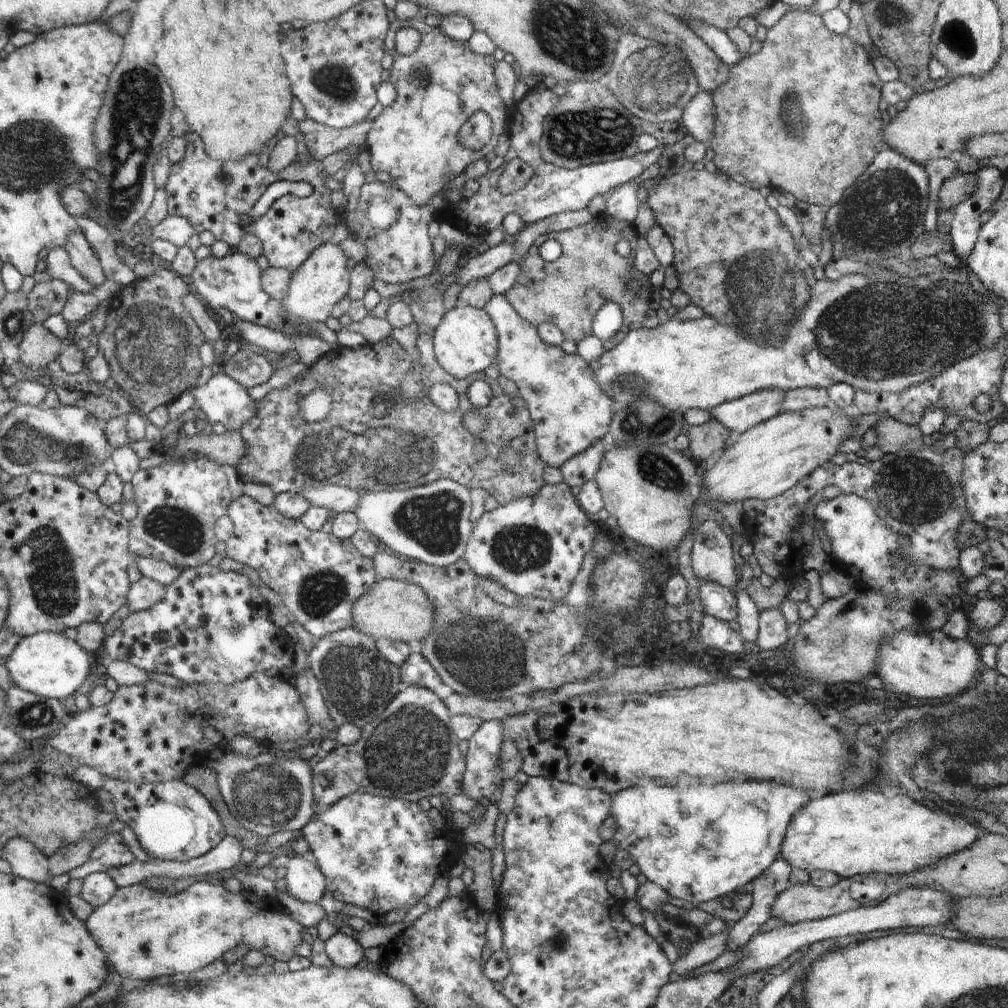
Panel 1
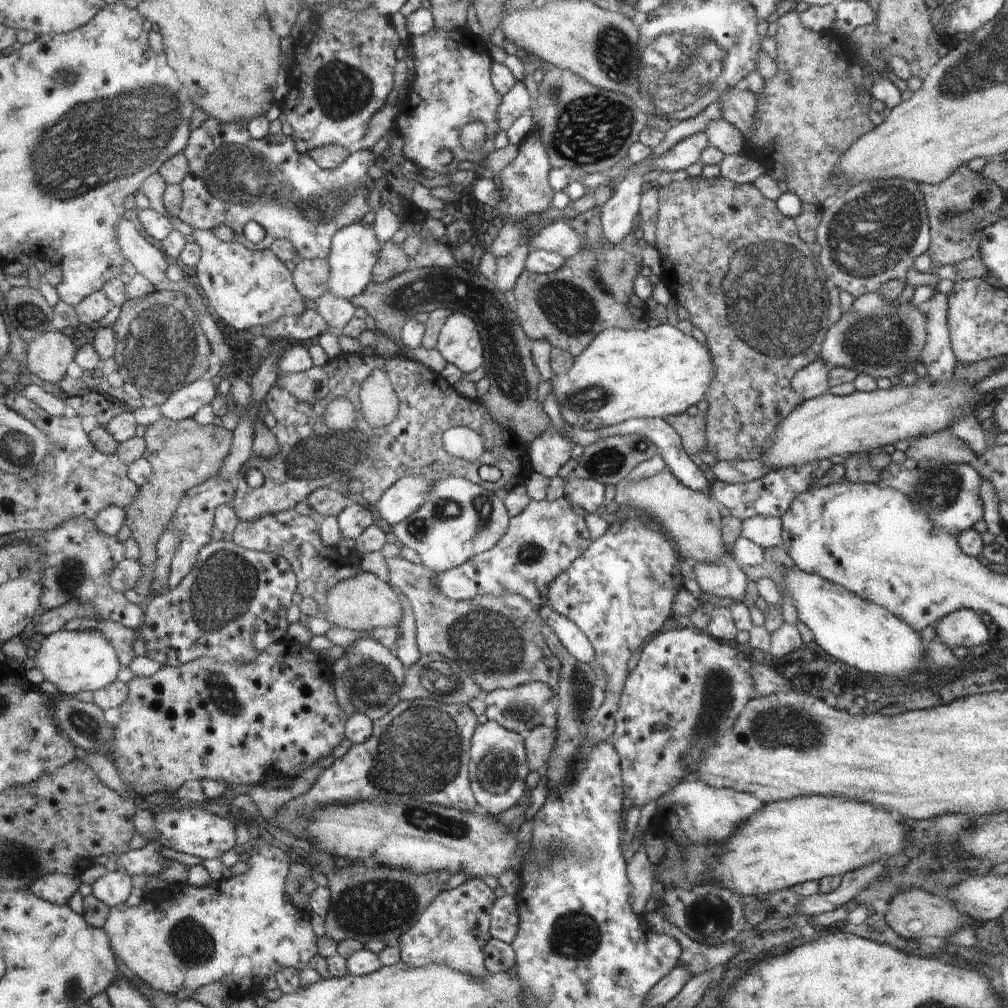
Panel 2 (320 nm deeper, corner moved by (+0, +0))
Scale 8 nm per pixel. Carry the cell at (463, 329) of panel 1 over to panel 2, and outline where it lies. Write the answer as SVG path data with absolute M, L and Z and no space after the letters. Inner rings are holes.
M452 313L446 319L439 332L436 349L463 373L476 371L485 362L480 328L464 313Z

